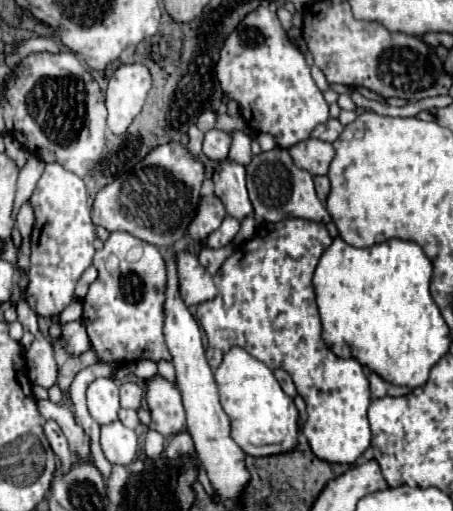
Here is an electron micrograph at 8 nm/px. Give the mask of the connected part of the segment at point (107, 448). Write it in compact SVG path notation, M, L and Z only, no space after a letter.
M120 420L100 426L100 446L104 456L112 464L120 464L120 466L128 466L136 458L136 450L138 450L134 430L126 428Z

